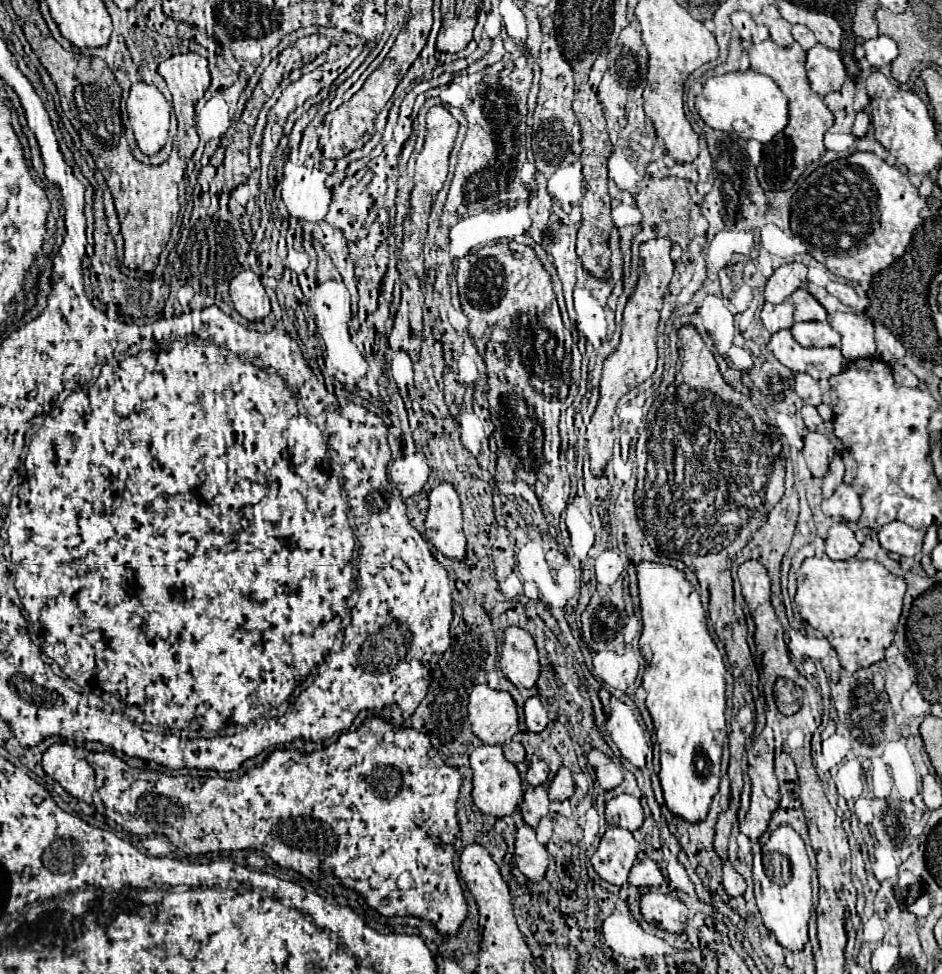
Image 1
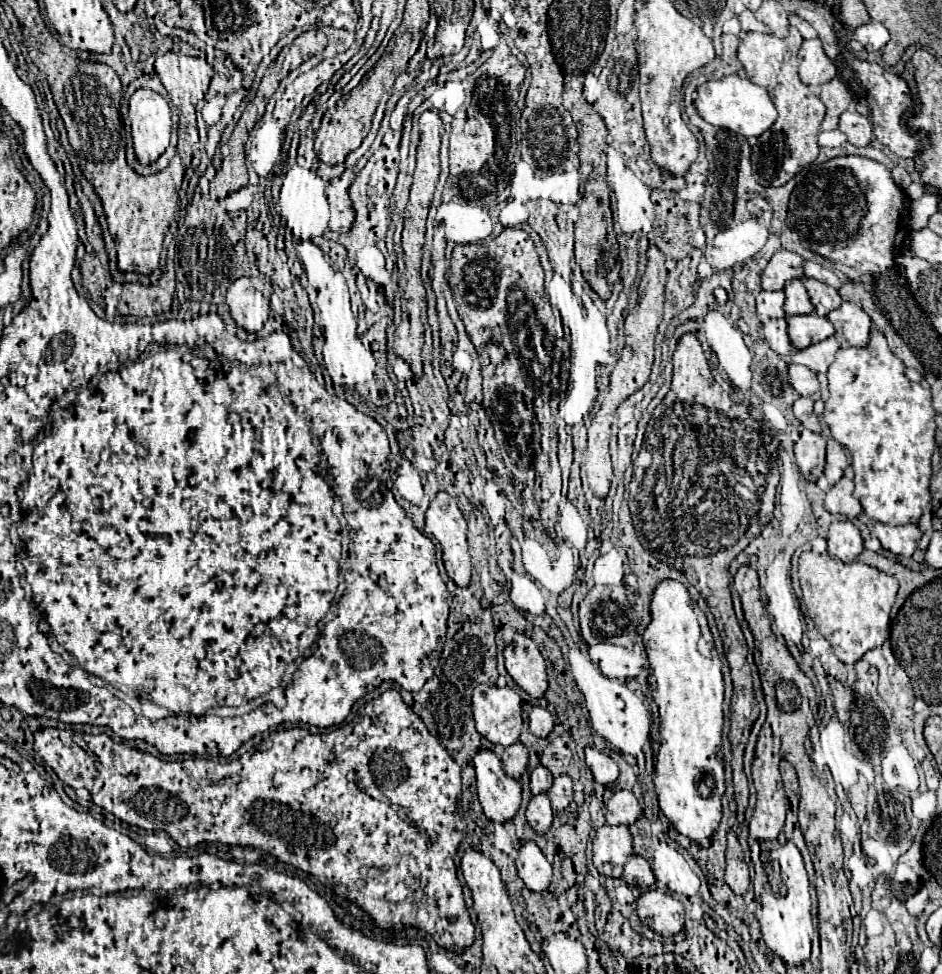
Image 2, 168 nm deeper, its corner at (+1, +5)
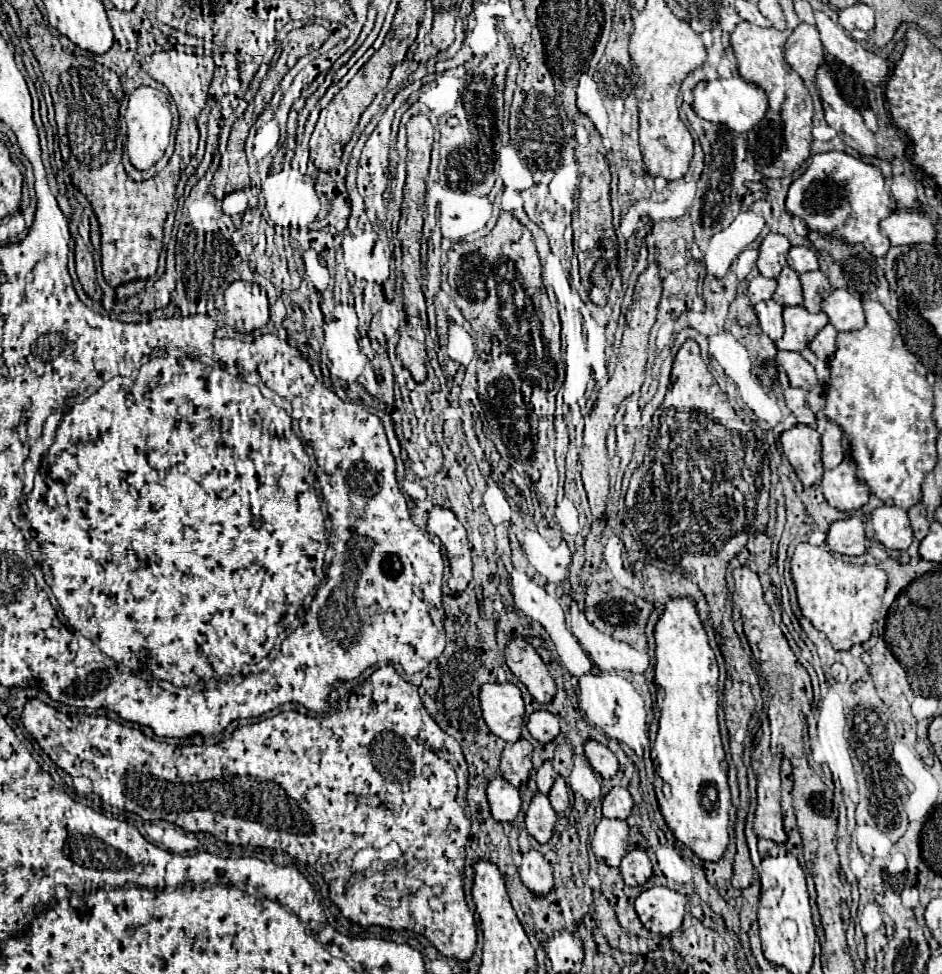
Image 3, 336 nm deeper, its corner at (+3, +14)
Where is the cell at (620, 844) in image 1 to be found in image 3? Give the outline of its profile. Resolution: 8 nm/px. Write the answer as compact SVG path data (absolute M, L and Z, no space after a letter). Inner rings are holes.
M602 817L592 837L592 851L600 863L618 867L628 851L628 823Z

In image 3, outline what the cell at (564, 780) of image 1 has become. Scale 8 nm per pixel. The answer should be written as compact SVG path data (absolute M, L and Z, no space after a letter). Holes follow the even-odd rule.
M558 777L558 779L554 781L548 797L550 797L550 803L552 803L552 807L554 807L556 813L562 813L562 811L568 807L570 799L568 799L568 787L566 787L564 777Z

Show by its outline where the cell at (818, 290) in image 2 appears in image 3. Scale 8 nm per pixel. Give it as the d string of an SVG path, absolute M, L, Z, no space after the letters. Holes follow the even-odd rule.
M812 271L812 273L802 273L800 281L804 289L804 307L810 313L818 313L822 299L826 299L834 291L828 277L822 271Z

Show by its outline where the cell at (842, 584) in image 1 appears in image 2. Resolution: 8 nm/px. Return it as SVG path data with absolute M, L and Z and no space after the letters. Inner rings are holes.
M814 552L800 554L798 574L808 616L844 664L854 664L868 650L884 644L890 626L890 608L898 592L898 582L894 576L862 562L846 564L830 558L828 554Z

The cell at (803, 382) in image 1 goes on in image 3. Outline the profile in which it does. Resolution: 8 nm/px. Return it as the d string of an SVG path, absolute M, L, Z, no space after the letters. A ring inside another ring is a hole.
M778 351L778 361L784 365L784 371L788 373L792 387L810 391L812 387L818 385L814 367L798 351Z

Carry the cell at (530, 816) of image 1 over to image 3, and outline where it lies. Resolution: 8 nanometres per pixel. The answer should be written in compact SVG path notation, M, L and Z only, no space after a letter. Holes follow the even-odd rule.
M536 793L526 811L526 831L538 843L546 843L552 837L554 823L556 823L556 811L552 809L548 795Z

